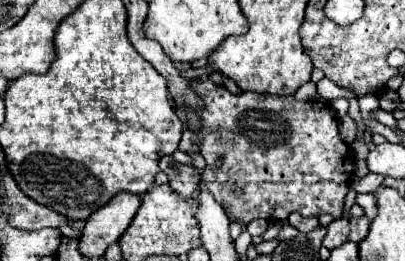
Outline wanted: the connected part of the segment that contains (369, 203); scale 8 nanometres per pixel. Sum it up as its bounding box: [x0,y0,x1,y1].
[356,194,377,220]

